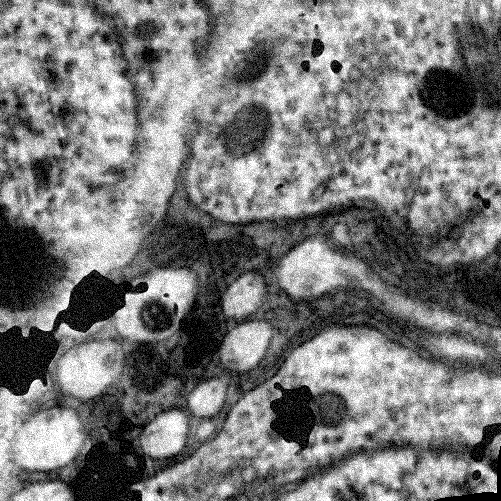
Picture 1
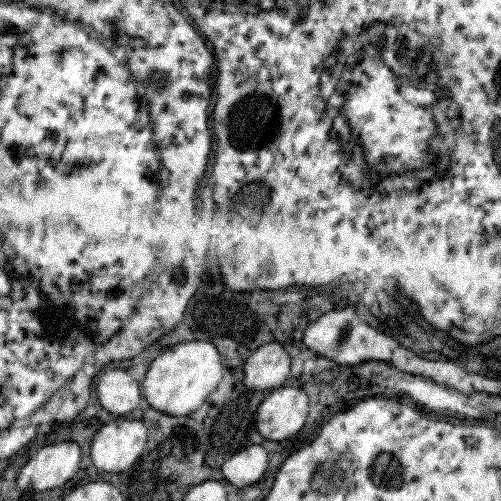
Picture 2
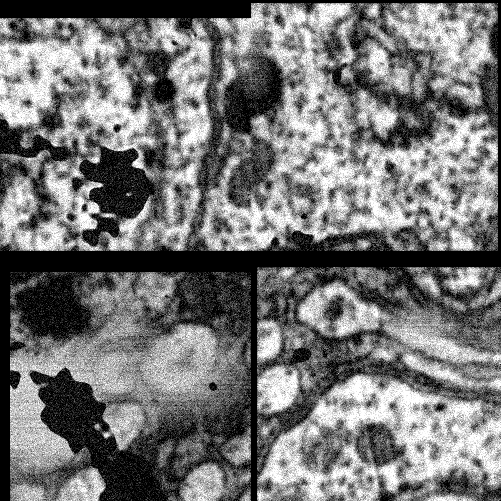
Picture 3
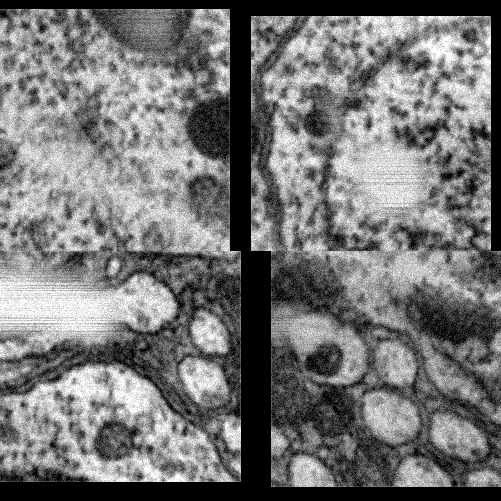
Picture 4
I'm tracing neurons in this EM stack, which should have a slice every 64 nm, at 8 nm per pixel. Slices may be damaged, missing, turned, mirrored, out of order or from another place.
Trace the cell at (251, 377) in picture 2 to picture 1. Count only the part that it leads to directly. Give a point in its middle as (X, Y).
(243, 298)

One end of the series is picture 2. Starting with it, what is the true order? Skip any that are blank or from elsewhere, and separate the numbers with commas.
2, 3, 4, 1

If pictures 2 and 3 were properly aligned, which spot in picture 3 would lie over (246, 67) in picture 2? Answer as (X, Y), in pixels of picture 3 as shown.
(244, 48)

